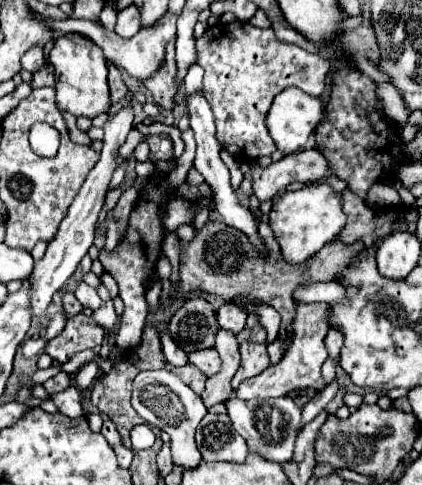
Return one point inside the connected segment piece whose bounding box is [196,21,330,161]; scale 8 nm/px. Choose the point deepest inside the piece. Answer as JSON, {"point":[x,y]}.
{"point":[246,68]}

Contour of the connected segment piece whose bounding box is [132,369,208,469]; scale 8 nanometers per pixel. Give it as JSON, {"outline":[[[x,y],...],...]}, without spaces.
{"outline":[[[154,369],[154,371],[142,371],[134,379],[134,391],[132,391],[132,407],[138,411],[138,415],[158,429],[166,431],[172,439],[172,459],[176,465],[182,465],[186,469],[196,467],[200,463],[200,451],[194,443],[194,431],[202,417],[208,413],[206,405],[202,403],[202,397],[196,395],[180,377],[166,369]]]}

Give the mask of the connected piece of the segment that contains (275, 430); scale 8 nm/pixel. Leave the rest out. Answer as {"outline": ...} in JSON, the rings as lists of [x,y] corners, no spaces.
{"outline":[[[230,397],[226,403],[232,427],[236,429],[236,433],[240,433],[250,451],[262,455],[268,461],[286,465],[292,461],[294,455],[294,443],[300,431],[300,423],[302,423],[302,407],[298,407],[294,403],[294,399],[290,397],[270,397],[270,399],[250,399],[250,401],[242,401],[238,397]]]}

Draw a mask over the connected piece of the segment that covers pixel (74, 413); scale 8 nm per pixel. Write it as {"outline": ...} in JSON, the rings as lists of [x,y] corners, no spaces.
{"outline":[[[70,385],[68,389],[56,393],[56,395],[52,397],[52,401],[58,405],[58,409],[60,409],[62,415],[72,417],[72,419],[76,419],[76,417],[86,417],[86,413],[88,413],[88,411],[84,409],[84,405],[82,405],[82,391],[80,391],[76,385]]]}

